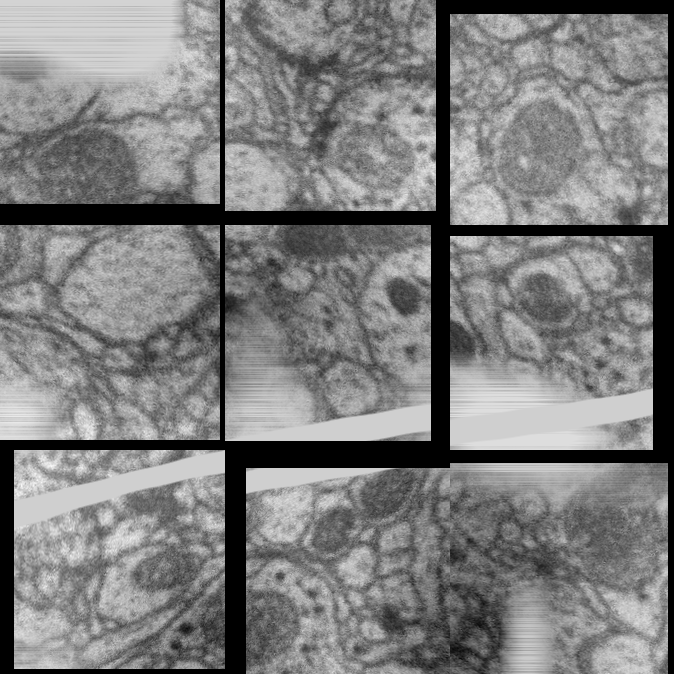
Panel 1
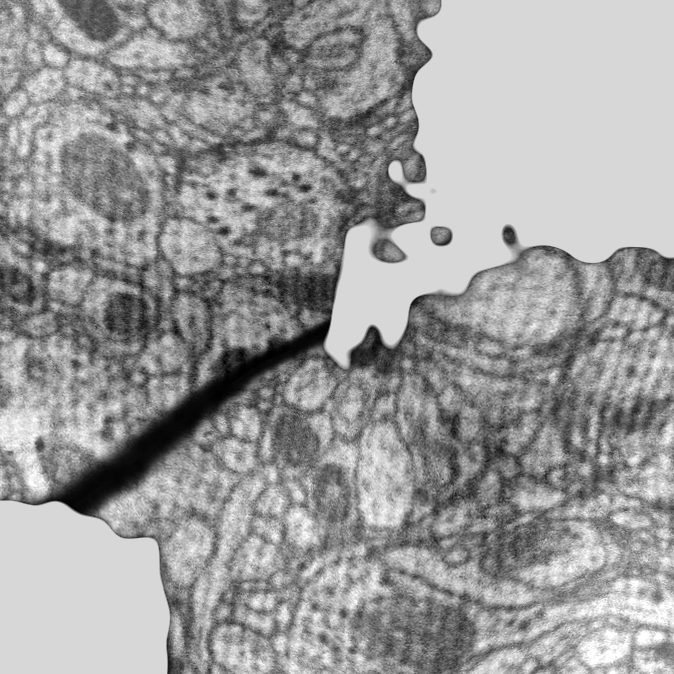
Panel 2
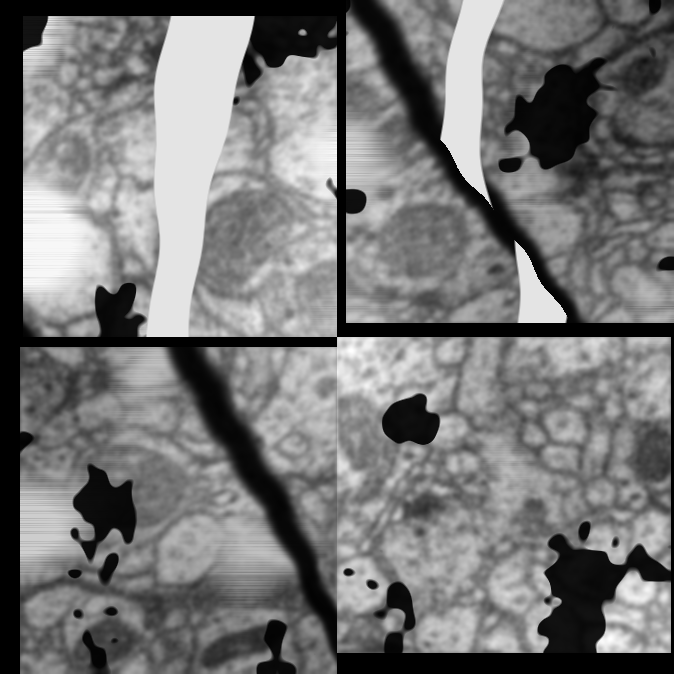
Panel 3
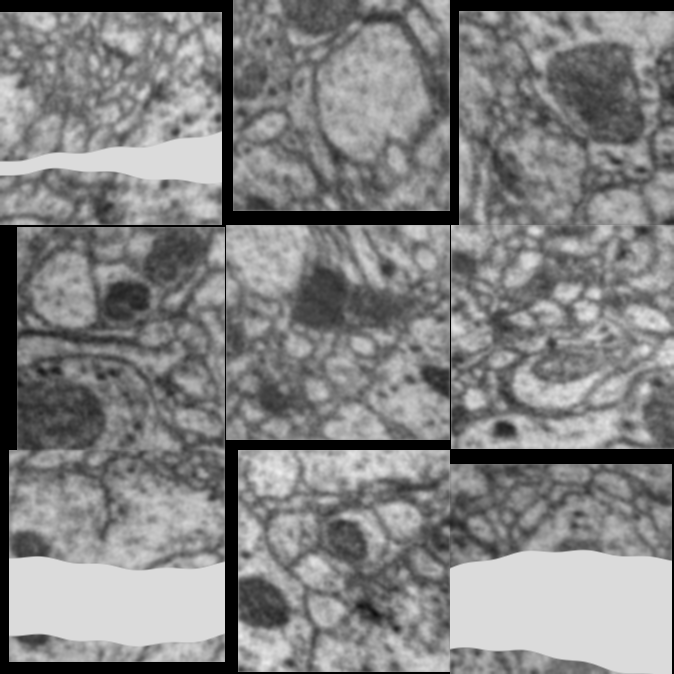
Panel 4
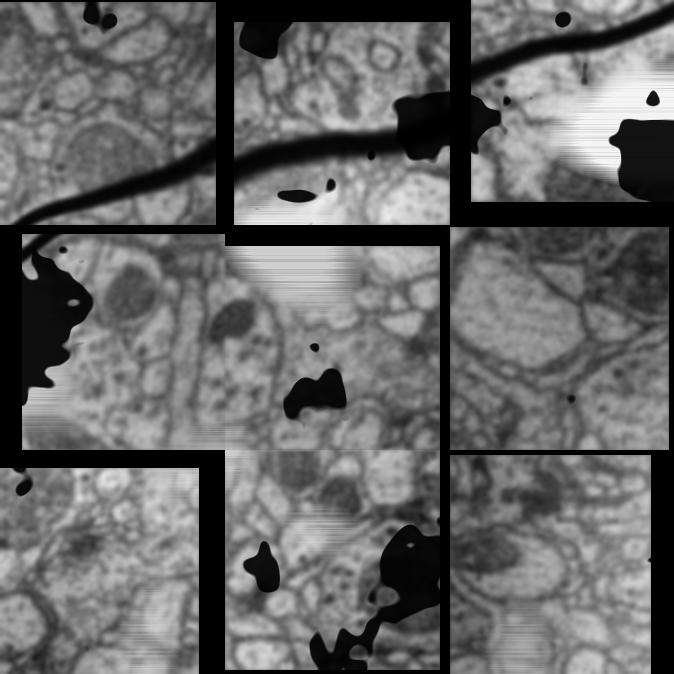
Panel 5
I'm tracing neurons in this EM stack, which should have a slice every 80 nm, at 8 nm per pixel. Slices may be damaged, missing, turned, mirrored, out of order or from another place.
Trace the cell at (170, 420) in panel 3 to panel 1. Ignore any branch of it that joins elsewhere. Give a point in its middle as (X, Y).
(532, 51)

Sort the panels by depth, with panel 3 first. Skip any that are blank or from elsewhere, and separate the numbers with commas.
3, 5, 1, 2, 4

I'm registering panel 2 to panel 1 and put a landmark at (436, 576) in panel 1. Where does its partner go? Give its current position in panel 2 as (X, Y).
(220, 521)

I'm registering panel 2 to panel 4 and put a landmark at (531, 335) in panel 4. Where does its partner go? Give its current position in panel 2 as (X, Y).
(578, 497)

